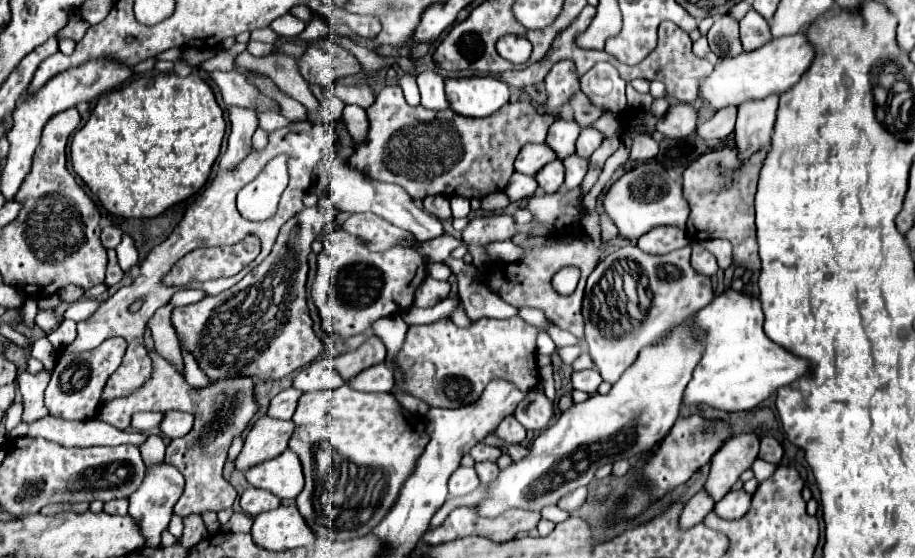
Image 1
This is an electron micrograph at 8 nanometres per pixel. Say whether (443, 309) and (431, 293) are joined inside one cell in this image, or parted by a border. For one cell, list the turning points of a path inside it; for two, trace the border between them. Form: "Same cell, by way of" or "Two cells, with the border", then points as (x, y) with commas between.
Two cells, with the border (413, 306), (418, 306), (421, 308), (430, 308), (434, 305), (437, 305), (438, 303), (441, 303), (444, 299), (447, 299), (449, 297)

